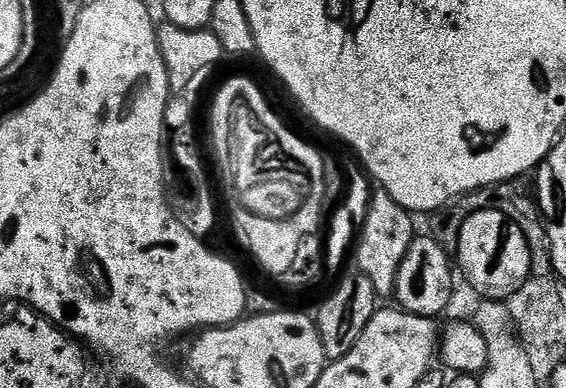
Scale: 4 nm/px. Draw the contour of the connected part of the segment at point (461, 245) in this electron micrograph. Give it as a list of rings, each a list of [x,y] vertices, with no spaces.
[[[488,208],[466,218],[455,255],[460,256],[459,271],[461,268],[465,278],[481,292],[481,297],[489,300],[507,301],[532,276],[531,248],[522,230],[494,209]]]

